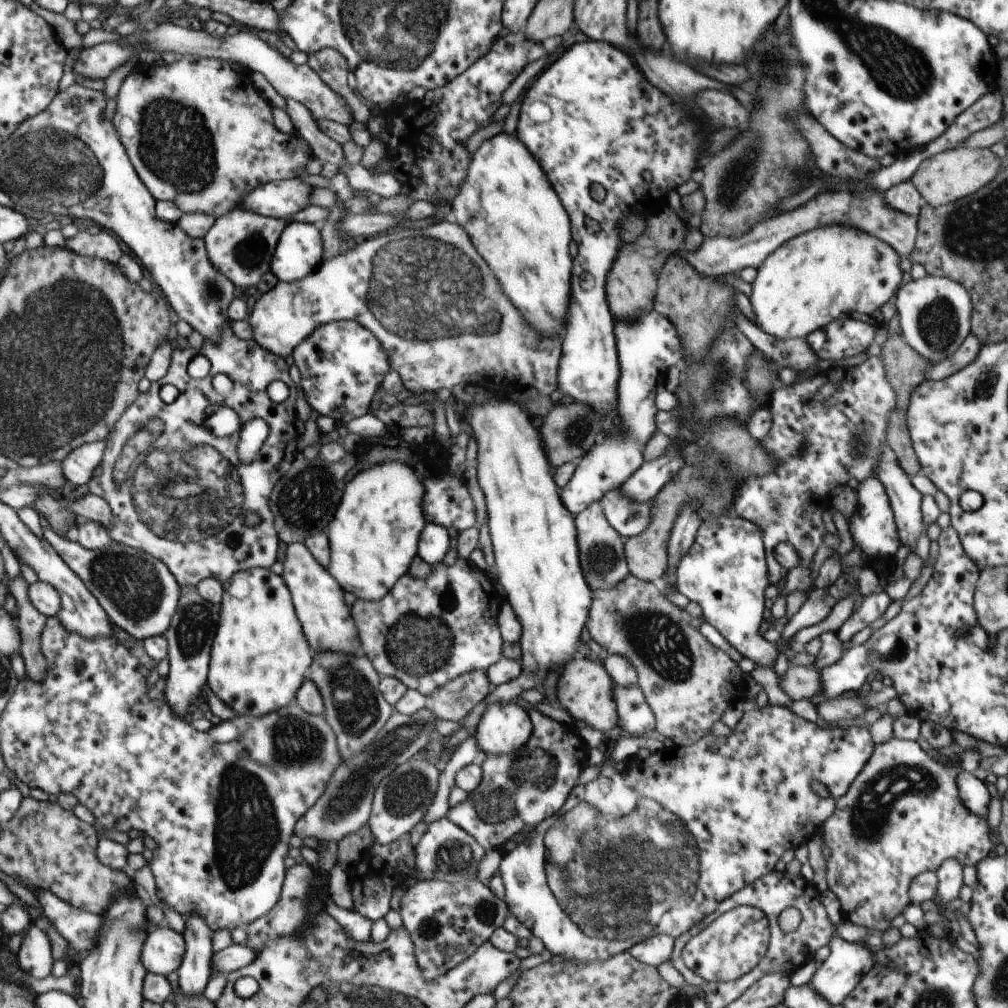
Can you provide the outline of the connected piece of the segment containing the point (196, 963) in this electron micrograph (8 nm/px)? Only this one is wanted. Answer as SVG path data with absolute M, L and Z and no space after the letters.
M186 915L185 953L178 967L179 990L185 995L202 995L211 975L213 931L200 915Z

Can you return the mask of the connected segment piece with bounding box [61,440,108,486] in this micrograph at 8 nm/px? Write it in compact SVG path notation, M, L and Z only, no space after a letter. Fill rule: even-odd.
M107 440L84 443L82 447L75 448L61 462L66 480L76 486L90 482L90 478L94 476L94 468L100 464L100 460L103 460L102 454L105 454L106 448Z

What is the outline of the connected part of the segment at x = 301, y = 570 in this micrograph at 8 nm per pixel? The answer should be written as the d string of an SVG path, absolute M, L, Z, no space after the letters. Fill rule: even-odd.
M305 543L289 544L283 564L281 577L290 589L296 616L314 653L334 651L353 657L364 655L351 607L344 601L345 591L315 556L312 556Z

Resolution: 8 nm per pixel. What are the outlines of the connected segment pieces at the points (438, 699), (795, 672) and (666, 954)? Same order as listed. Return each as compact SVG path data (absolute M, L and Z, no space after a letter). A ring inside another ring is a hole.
M474 669L449 680L430 694L433 715L438 719L463 721L492 691L487 671Z
M792 664L786 675L778 678L784 692L794 701L810 699L823 692L820 671L814 666Z
M650 934L648 938L634 945L628 952L641 963L658 967L662 962L669 961L675 940L670 935Z

